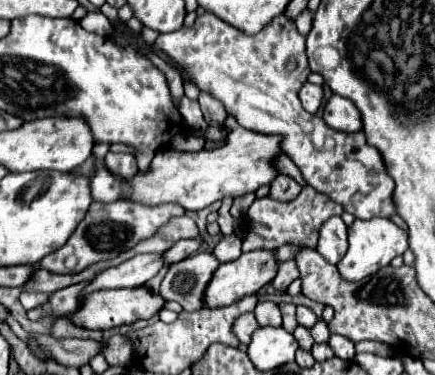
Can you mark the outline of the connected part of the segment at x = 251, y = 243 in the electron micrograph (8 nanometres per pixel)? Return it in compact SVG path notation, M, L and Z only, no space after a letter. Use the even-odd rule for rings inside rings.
M305 186L301 194L291 200L291 202L277 202L267 198L255 200L247 212L247 218L251 224L247 224L247 234L243 240L243 252L257 250L257 248L277 248L285 244L297 244L297 246L307 246L307 248L317 248L317 238L319 238L319 228L321 224L331 218L331 216L341 216L343 206L327 198L325 194L317 192L311 186Z

